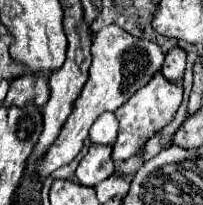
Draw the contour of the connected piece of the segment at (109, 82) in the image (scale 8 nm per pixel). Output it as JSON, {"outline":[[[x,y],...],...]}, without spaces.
{"outline":[[[108,25],[108,27],[102,27],[98,33],[94,33],[90,51],[92,51],[92,65],[90,65],[88,81],[86,81],[80,97],[74,103],[74,111],[68,117],[68,123],[64,123],[64,131],[60,131],[60,139],[56,139],[56,143],[52,145],[52,151],[48,151],[48,155],[44,155],[44,163],[40,165],[42,181],[52,171],[70,163],[80,153],[92,123],[104,111],[122,107],[138,89],[142,89],[154,77],[154,73],[158,73],[162,69],[162,63],[164,63],[164,53],[156,43],[152,43],[148,39],[132,37],[118,25]]]}

